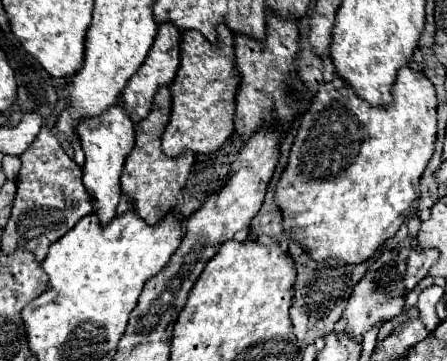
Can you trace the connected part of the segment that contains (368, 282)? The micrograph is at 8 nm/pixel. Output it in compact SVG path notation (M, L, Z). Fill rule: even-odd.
M384 251L368 269L364 279L354 287L352 297L348 299L344 321L346 329L354 339L362 339L362 335L372 329L378 321L396 317L404 309L404 289L402 289L402 277L406 271L406 261L400 261L394 251Z

